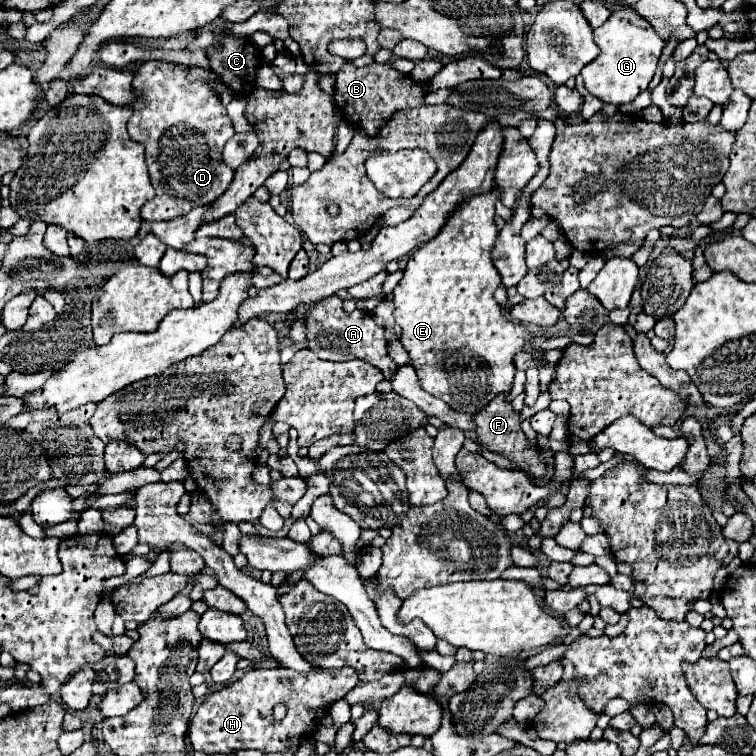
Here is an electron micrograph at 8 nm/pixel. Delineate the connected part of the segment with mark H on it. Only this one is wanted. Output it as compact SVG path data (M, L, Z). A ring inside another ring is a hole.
M283 667L254 669L242 679L206 697L190 721L190 745L194 751L206 755L232 753L238 749L256 749L264 755L268 751L284 751L288 737L296 743L302 743L306 735L312 737L318 729L318 719L326 713L328 701L342 699L356 685L358 679L352 667L316 669L312 673L299 673ZM278 703L287 707L287 715L280 723L272 719L273 709Z

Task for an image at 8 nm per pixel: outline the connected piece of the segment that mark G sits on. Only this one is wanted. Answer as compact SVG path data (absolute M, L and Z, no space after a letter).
M630 9L614 11L602 27L594 29L594 41L602 53L582 69L584 87L590 95L602 99L604 103L624 105L634 101L640 91L648 89L664 47L664 39L660 39L660 35L656 35L646 21L634 23L630 19Z

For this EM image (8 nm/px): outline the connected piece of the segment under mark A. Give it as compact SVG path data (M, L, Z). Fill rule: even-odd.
M330 295L326 299L314 301L314 303L304 303L298 305L292 313L290 319L284 323L284 329L290 329L296 321L304 321L306 327L306 341L308 341L308 349L314 351L320 359L326 361L350 361L350 359L364 359L366 363L372 363L374 367L378 367L384 375L388 375L388 371L392 371L392 367L398 367L390 357L388 357L388 341L384 339L384 329L378 327L374 323L374 319L370 317L370 313L366 311L352 311L346 313L342 309L342 299L338 295Z

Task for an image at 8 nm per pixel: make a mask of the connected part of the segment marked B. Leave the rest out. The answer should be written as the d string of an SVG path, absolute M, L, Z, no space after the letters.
M344 63L336 73L336 87L334 87L334 101L338 105L338 113L346 123L354 129L364 129L370 137L378 135L378 131L392 119L396 111L406 107L420 107L426 99L426 83L414 81L412 75L396 71L390 63L372 63L368 67L354 67Z

